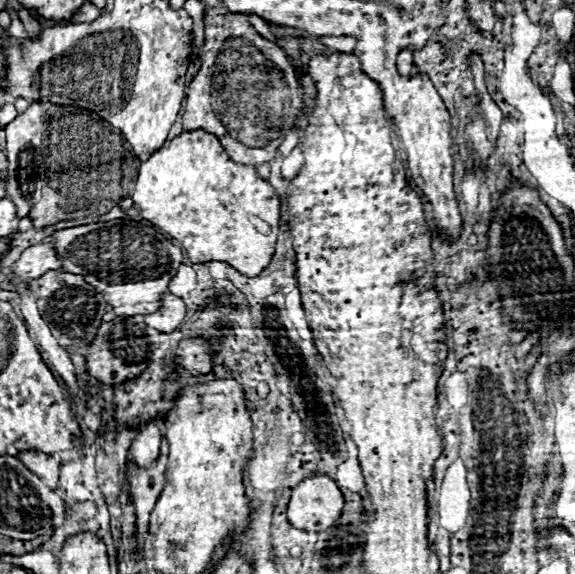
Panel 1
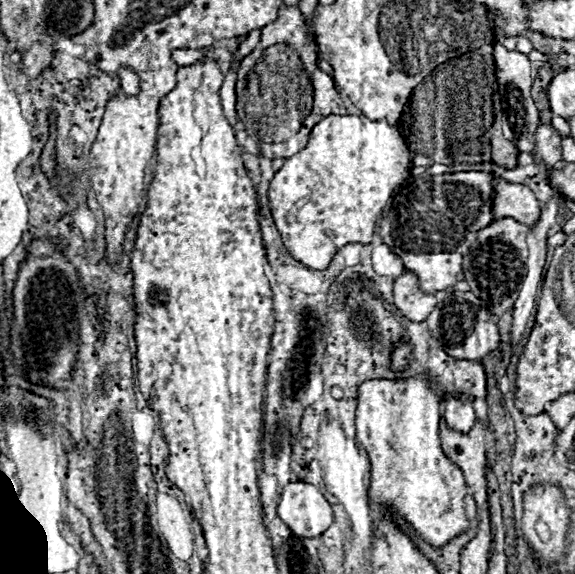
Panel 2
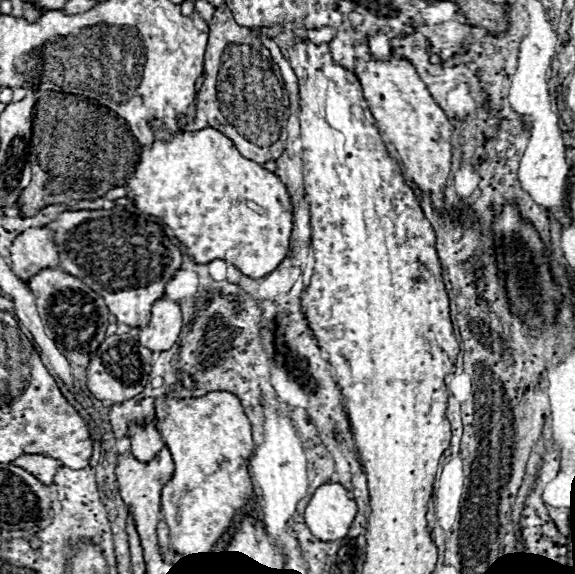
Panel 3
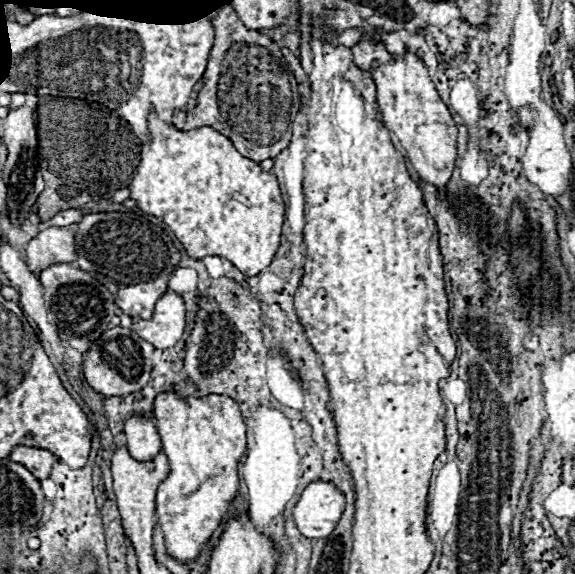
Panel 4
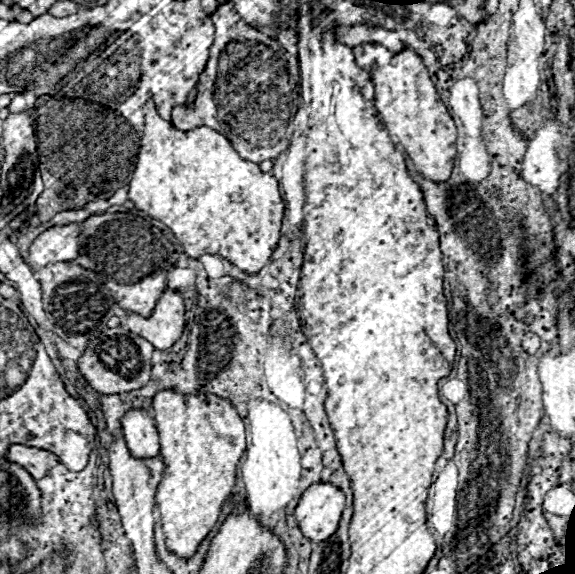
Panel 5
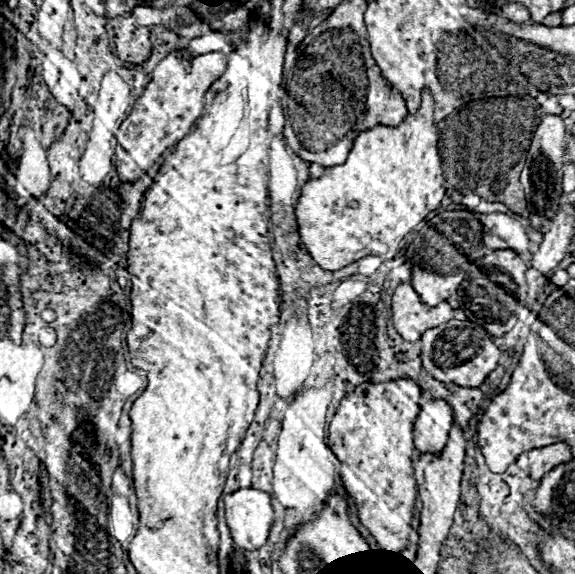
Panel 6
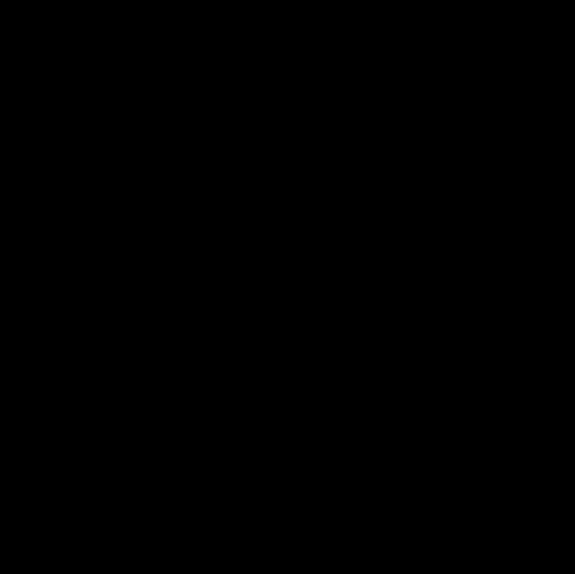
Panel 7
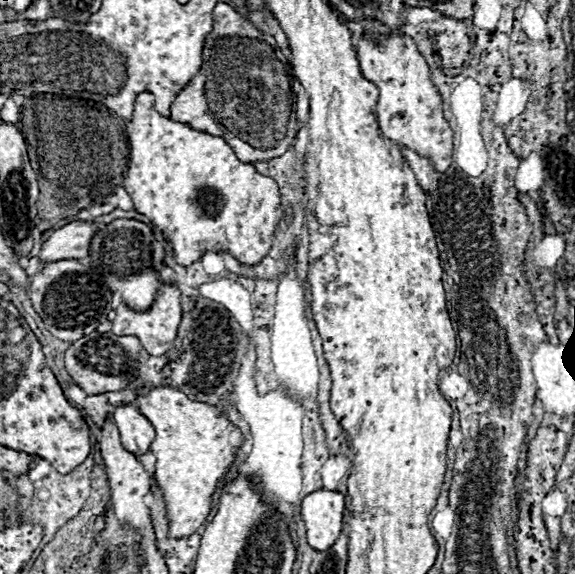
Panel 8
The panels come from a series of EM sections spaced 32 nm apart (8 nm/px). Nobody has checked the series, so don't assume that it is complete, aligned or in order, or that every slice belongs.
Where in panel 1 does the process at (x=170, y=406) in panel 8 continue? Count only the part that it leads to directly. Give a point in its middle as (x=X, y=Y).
(x=200, y=506)

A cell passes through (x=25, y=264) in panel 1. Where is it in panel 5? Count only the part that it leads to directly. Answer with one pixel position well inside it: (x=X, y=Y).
(x=59, y=244)

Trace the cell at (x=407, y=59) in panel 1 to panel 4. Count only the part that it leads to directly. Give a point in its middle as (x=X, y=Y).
(x=392, y=41)

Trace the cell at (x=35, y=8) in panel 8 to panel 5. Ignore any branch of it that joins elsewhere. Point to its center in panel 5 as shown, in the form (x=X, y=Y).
(x=64, y=8)

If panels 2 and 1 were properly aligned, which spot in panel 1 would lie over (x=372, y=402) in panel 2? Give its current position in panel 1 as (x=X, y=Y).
(x=231, y=403)

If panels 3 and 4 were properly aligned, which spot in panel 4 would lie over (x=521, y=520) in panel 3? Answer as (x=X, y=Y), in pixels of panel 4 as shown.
(x=525, y=530)

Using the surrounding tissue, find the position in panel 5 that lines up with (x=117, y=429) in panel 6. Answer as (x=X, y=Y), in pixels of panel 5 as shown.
(x=457, y=431)

